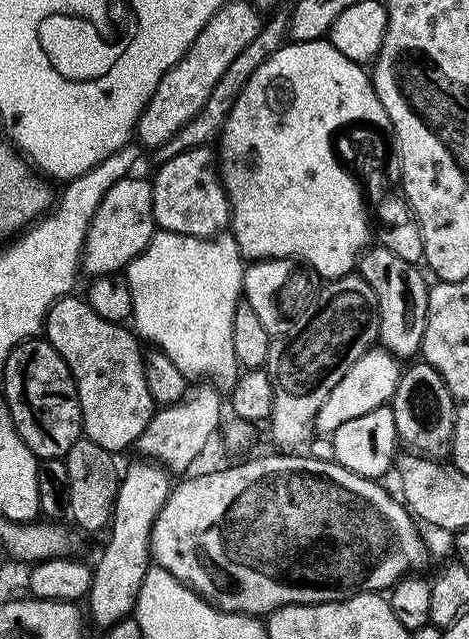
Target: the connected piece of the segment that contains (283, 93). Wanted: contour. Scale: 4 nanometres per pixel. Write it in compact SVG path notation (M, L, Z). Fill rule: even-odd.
M317 38L311 42L287 41L244 84L236 104L232 104L232 112L228 112L228 120L222 125L220 143L222 142L222 154L220 150L220 177L222 187L226 190L226 197L230 199L230 225L229 233L233 234L238 250L243 259L287 259L299 258L306 266L311 266L322 280L342 278L351 273L357 267L358 259L363 250L367 249L370 238L370 226L366 223L366 206L362 203L362 190L358 187L358 178L342 162L351 162L354 166L362 166L366 174L378 170L386 161L395 157L394 153L394 129L388 120L388 112L384 112L384 104L380 104L380 96L376 96L374 84L369 73L366 74L361 65L351 62L348 56L337 50L329 40ZM338 138L344 141L339 144L339 154L334 151L334 145Z

